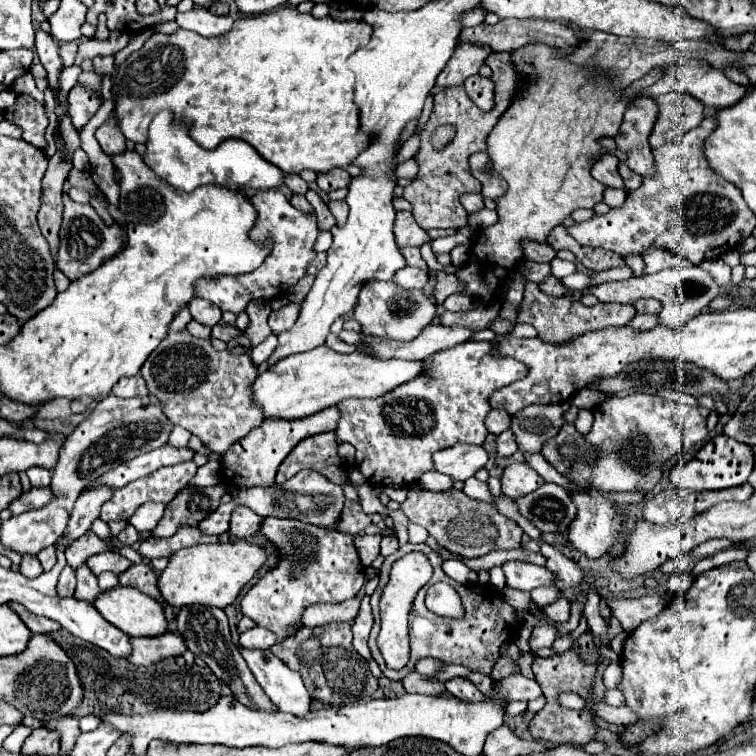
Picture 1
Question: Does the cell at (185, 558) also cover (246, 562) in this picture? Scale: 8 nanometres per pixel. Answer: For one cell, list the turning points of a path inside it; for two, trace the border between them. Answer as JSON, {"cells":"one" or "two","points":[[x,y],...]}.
{"cells":"one","points":[[216,563]]}

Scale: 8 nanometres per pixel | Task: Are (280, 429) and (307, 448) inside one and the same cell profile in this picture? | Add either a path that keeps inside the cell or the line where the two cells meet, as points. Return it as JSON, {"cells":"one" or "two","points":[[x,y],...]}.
{"cells":"two","points":[[275,484],[275,476],[282,461],[302,439],[312,435],[319,435],[320,433],[335,432]]}

